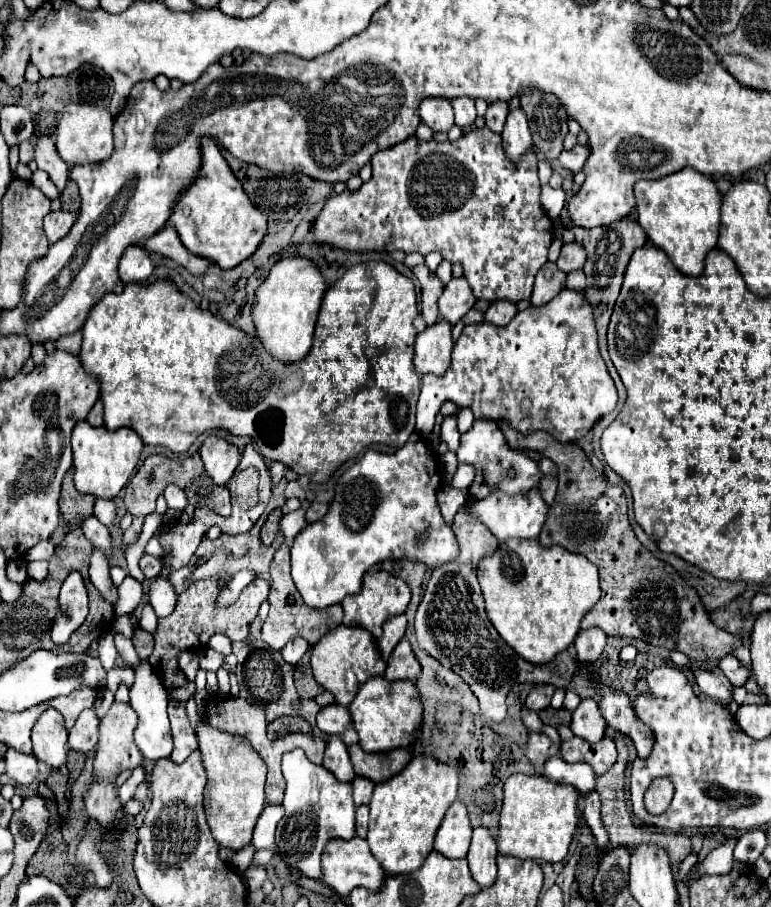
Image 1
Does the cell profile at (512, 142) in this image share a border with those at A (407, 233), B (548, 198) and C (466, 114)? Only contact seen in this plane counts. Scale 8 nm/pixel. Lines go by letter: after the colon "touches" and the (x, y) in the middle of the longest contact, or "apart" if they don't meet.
A: touches (505, 153)
B: apart
C: apart

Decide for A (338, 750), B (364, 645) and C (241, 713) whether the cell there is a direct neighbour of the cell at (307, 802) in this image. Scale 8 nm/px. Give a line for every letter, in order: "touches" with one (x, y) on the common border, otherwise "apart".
A: touches (334, 774)
B: apart
C: touches (281, 771)

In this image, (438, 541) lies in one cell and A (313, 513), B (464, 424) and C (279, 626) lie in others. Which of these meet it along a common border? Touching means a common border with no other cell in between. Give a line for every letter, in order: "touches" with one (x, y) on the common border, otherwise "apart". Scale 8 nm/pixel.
A: touches (321, 517)
B: apart
C: touches (297, 588)

